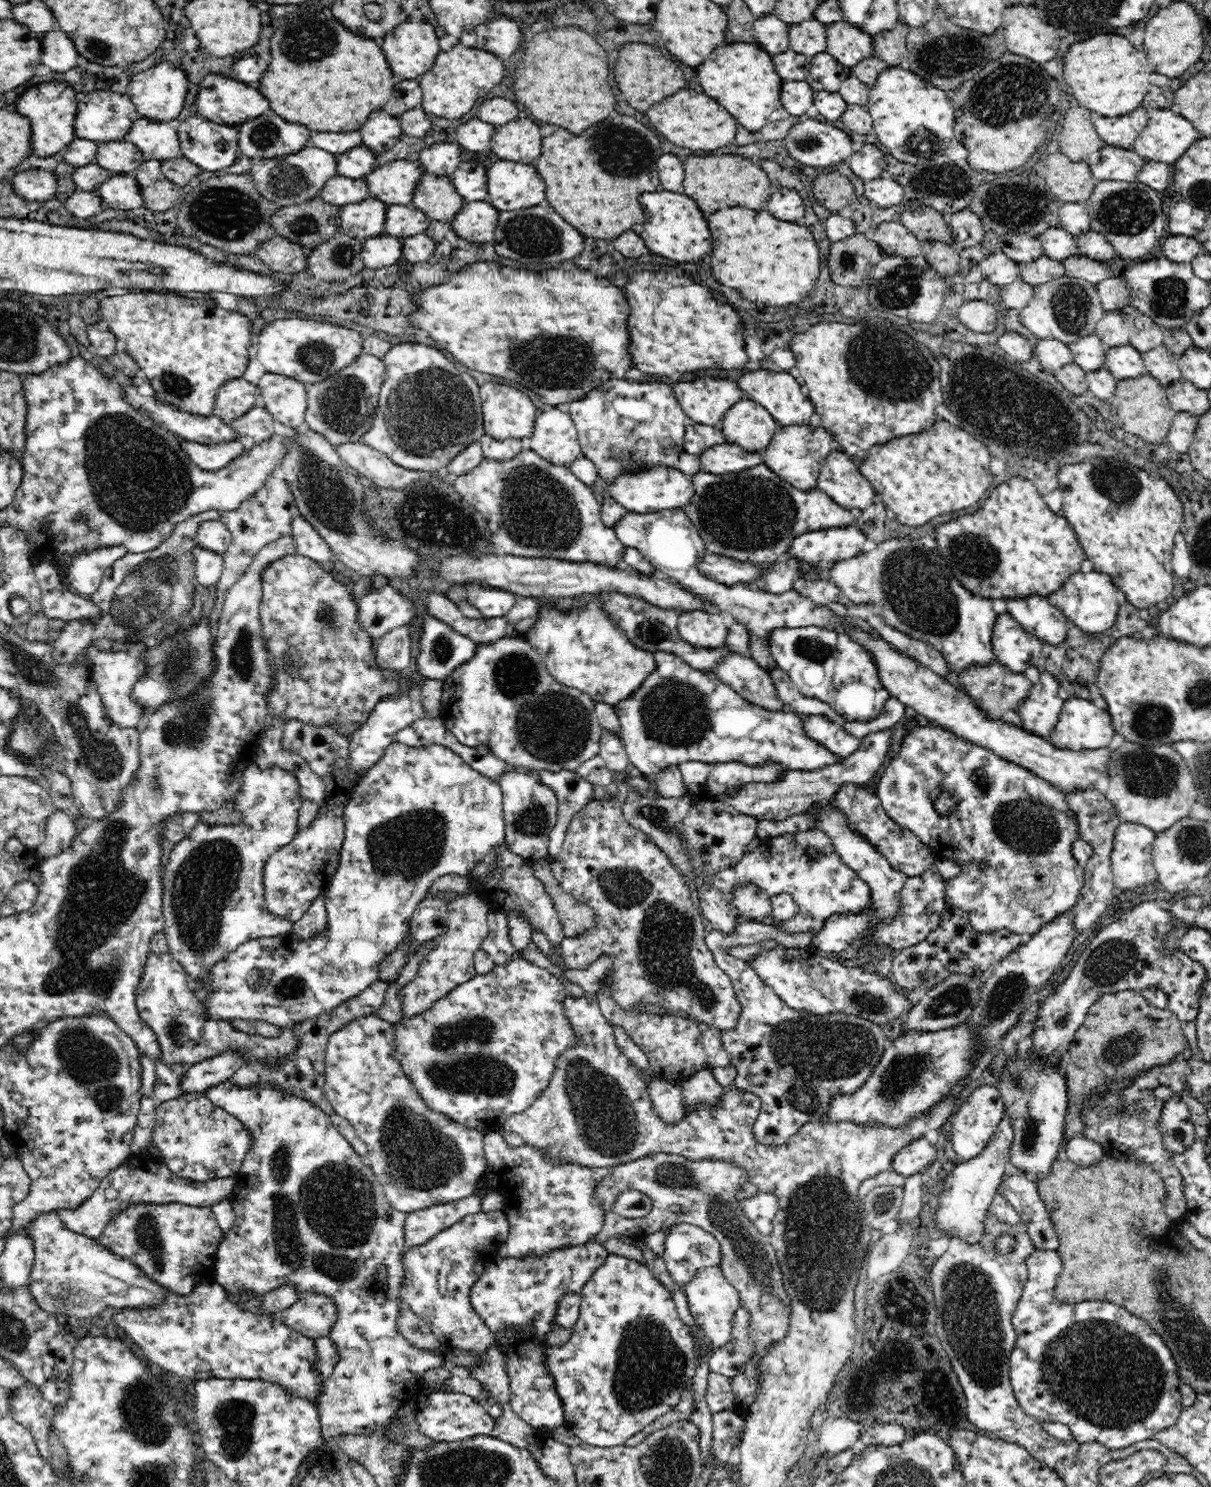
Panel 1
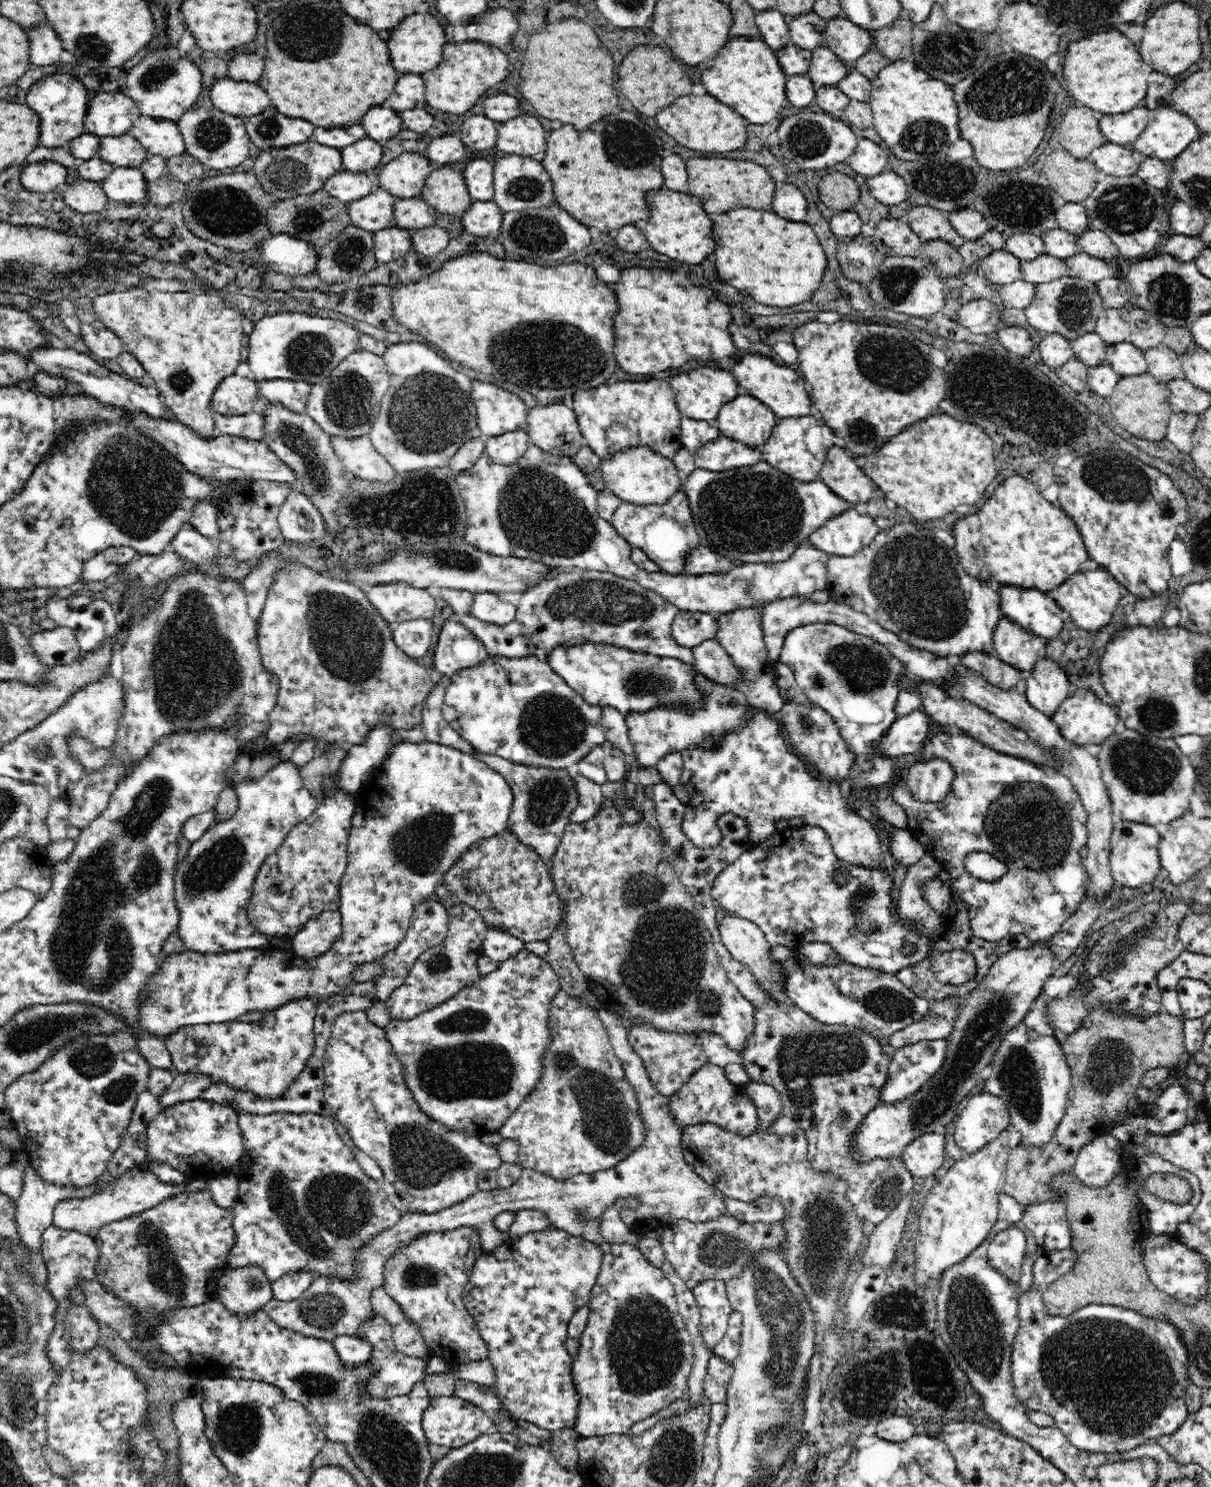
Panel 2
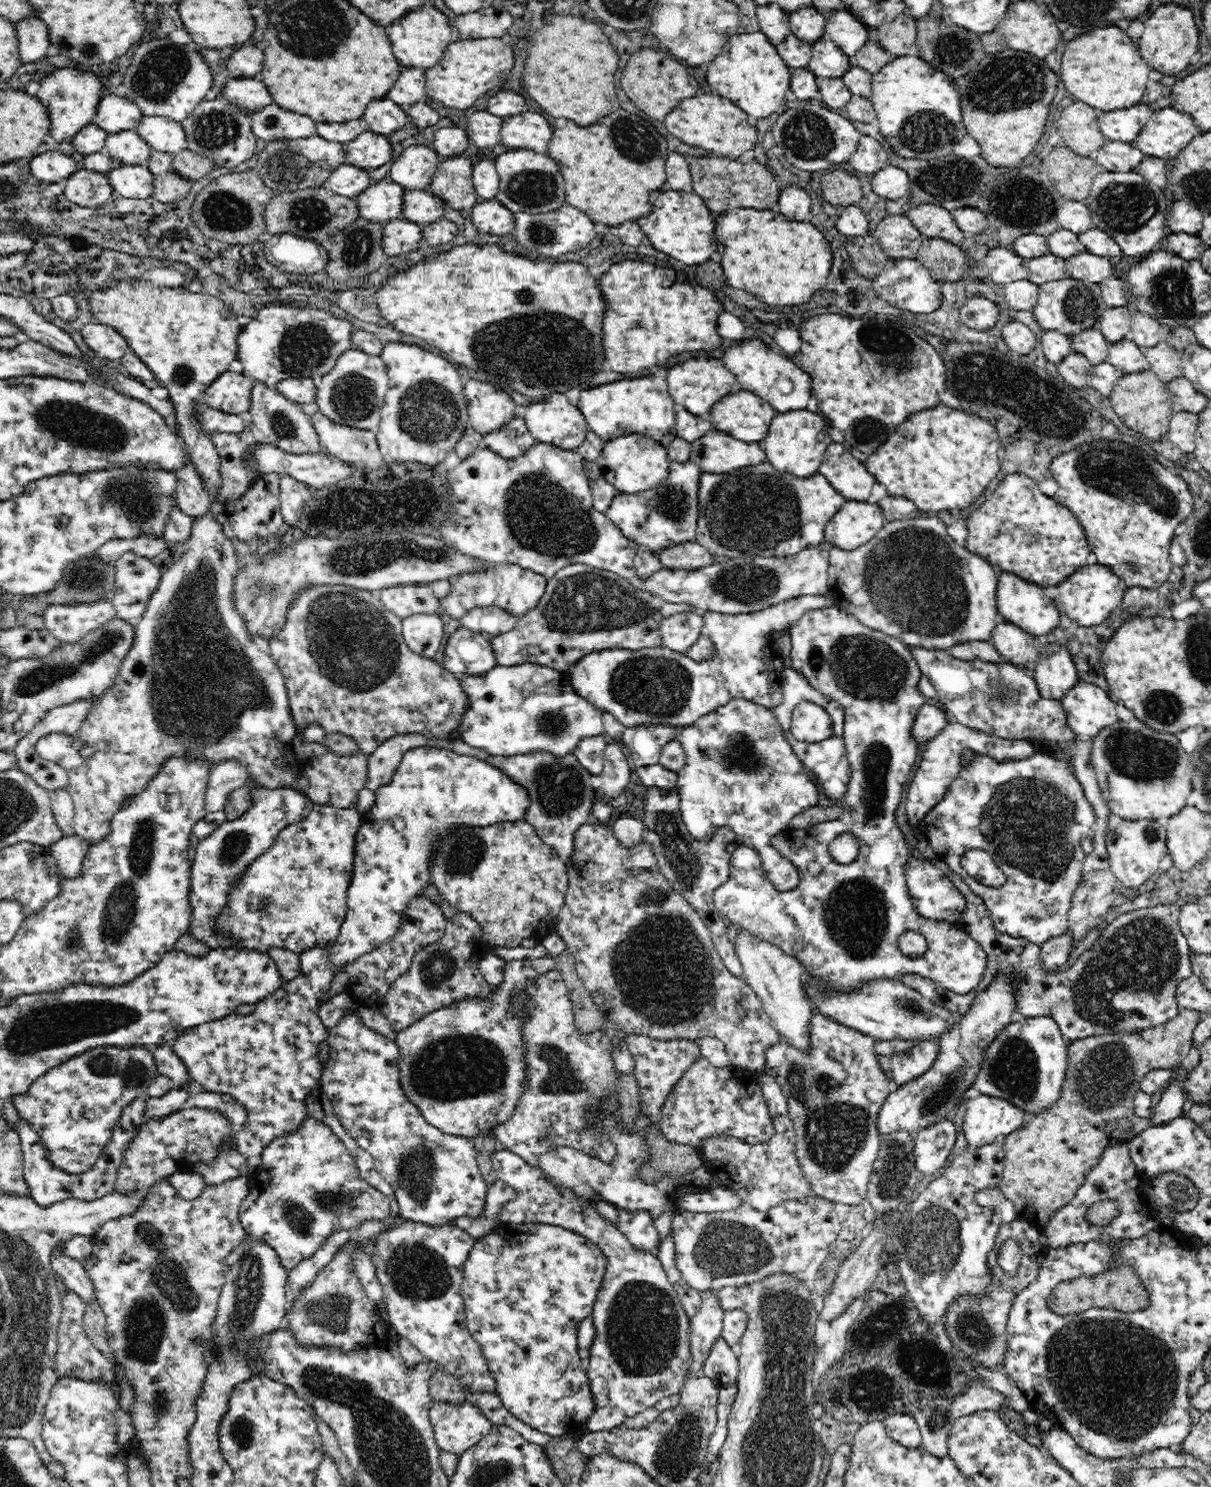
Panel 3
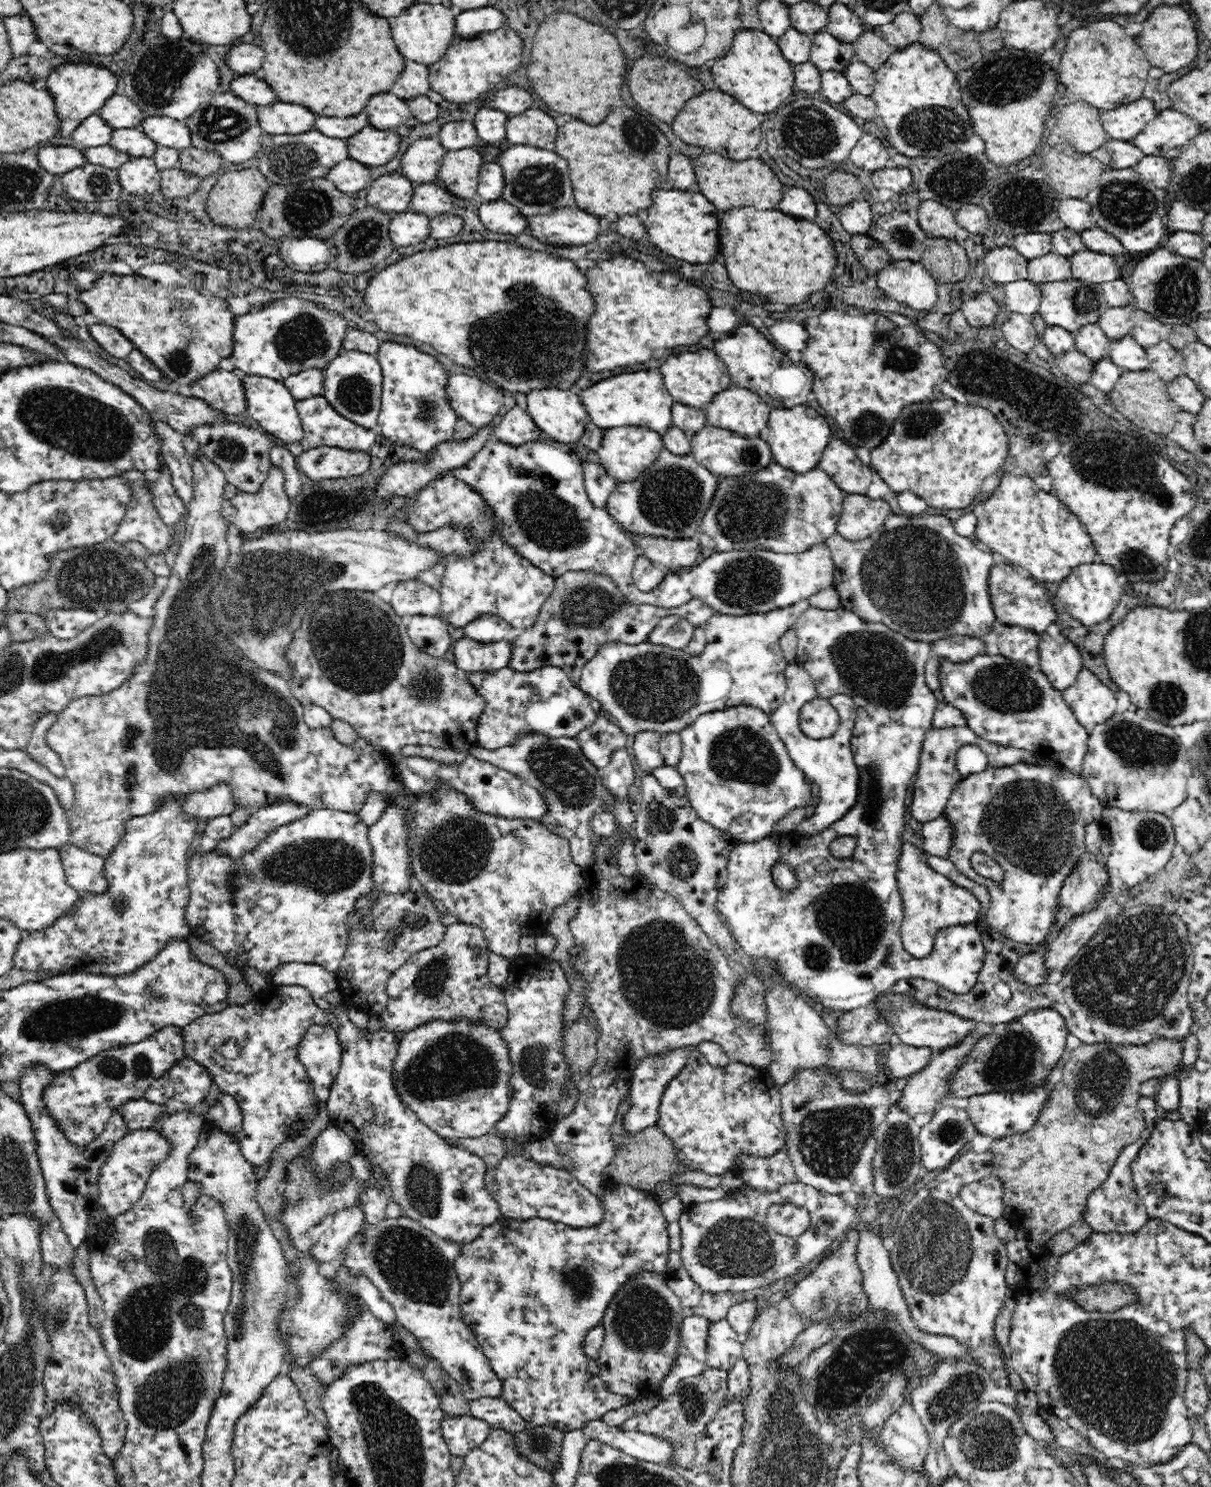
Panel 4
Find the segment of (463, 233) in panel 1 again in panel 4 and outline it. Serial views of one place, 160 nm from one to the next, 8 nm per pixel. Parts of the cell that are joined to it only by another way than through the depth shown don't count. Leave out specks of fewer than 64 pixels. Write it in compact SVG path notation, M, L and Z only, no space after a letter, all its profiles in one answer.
M502 198L483 202L479 205L478 216L482 224L492 232L512 235L527 232L527 217Z

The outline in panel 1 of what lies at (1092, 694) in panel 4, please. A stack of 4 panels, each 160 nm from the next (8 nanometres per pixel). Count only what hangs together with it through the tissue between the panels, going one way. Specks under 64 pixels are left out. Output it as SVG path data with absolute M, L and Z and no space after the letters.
M1069 698L1048 740L1058 749L1096 750L1106 748L1114 733L1108 710L1097 708L1089 699Z

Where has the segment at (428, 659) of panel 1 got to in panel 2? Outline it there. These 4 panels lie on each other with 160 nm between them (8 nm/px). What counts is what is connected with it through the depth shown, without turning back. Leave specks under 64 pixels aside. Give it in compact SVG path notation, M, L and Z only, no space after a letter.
M445 619L434 648L433 666L440 676L450 677L464 668L471 668L489 656L482 642L456 620Z

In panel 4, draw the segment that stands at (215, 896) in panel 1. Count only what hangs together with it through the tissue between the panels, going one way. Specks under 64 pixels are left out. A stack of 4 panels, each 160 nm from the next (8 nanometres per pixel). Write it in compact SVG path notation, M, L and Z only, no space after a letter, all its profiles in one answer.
M286 800L276 801L269 805L258 807L248 820L236 826L228 838L218 841L214 851L234 859L242 858L244 854L254 851L262 839L265 839L275 828L304 818L309 808L302 803Z

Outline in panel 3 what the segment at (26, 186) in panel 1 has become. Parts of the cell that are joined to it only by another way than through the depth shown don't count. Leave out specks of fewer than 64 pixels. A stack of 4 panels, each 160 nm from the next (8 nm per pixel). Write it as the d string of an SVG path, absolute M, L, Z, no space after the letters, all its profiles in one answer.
M55 150L39 154L29 162L30 172L44 183L63 184L75 173L76 161L70 155Z

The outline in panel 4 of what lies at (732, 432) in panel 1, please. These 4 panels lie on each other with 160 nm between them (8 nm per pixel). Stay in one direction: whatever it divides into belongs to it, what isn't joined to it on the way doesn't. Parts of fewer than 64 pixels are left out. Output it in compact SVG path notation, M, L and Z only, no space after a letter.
M734 386L716 394L705 413L707 425L754 439L767 430L772 409L758 394Z

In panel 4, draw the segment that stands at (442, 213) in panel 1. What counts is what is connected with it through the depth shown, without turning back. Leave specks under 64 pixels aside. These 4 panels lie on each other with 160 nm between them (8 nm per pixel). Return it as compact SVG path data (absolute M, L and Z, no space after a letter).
M471 147L446 151L436 181L454 198L472 200L476 198L482 164L480 153Z

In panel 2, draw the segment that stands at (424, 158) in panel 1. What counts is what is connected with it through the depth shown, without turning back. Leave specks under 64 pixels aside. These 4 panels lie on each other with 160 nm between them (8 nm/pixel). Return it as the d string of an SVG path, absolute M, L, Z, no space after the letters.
M457 134L440 136L432 139L424 154L430 159L435 169L460 162L465 158L466 145Z

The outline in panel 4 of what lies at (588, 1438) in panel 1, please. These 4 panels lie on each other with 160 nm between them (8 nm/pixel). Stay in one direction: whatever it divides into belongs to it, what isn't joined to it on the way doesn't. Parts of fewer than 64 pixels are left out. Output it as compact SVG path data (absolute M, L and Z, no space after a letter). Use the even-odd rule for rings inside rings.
M505 1155L495 1167L498 1184L496 1201L506 1219L528 1220L542 1218L571 1227L593 1227L602 1222L601 1199L576 1181L568 1171L537 1163L523 1155ZM642 1270L614 1294L613 1301L606 1306L601 1326L605 1331L597 1366L598 1380L606 1383L607 1390L627 1400L627 1405L639 1400L650 1399L659 1395L664 1377L672 1372L678 1356L680 1356L680 1329L687 1317L687 1310L682 1306L680 1298L667 1285L663 1274L653 1270Z

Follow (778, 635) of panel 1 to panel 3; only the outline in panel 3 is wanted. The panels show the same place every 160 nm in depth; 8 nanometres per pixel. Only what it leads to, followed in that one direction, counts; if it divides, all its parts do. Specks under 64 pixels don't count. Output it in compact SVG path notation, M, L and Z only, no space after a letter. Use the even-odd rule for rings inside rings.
M838 606L808 611L790 624L787 630L792 649L784 657L786 667L804 675L818 694L840 703L838 707L842 707L844 713L842 734L851 774L841 803L843 813L837 819L819 822L807 829L787 828L772 837L773 850L790 860L799 875L798 886L792 890L776 890L766 878L759 852L752 847L738 846L730 860L729 878L714 890L715 910L724 918L728 917L738 928L796 958L814 979L843 992L858 990L866 982L876 979L898 981L906 974L918 973L942 989L958 994L970 993L983 980L987 966L986 953L980 943L964 930L960 931L943 921L924 919L915 910L904 875L909 851L904 834L894 822L894 810L902 798L902 785L910 780L918 752L918 744L910 733L912 722L918 708L927 701L918 689L922 675L917 662L902 641L864 626L855 616L840 610ZM842 832L852 832L860 840L858 858L854 863L837 864L829 857L826 846ZM814 864L820 864L820 870L812 870ZM906 931L918 931L926 937L926 952L917 959L902 954L900 950L899 936Z

